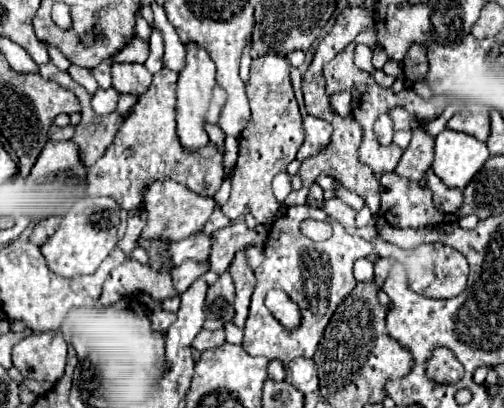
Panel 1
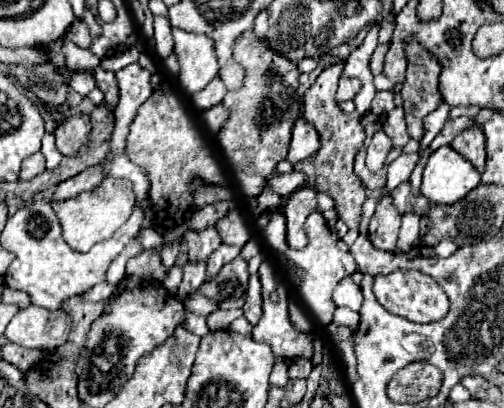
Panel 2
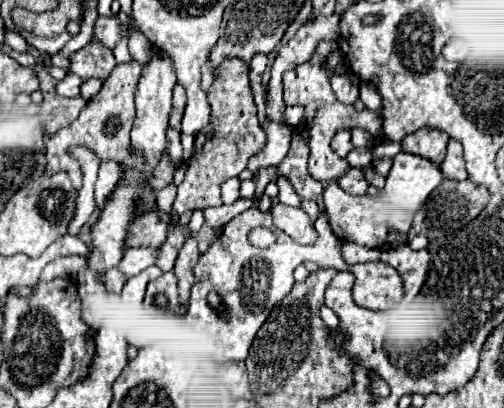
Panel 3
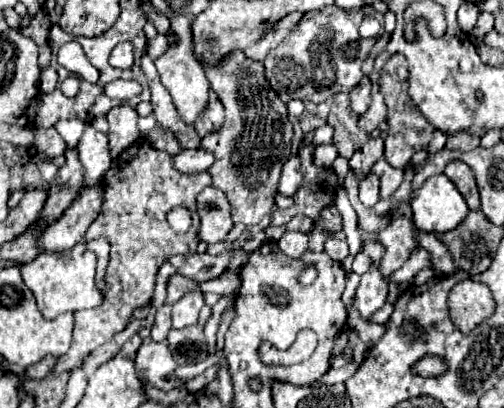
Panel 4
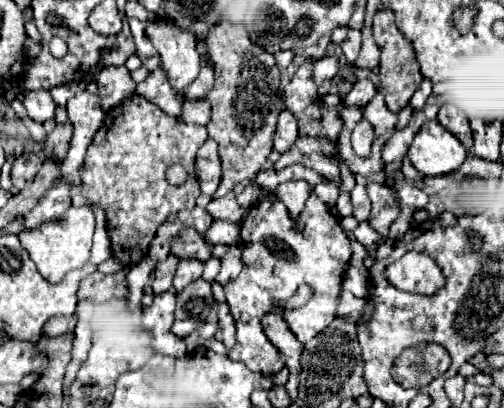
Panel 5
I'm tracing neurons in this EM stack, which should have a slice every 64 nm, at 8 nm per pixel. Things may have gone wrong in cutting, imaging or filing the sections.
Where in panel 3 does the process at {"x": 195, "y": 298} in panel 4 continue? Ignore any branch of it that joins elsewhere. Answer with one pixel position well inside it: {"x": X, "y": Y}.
{"x": 73, "y": 407}

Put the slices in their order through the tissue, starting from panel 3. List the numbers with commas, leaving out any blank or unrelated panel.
3, 1, 2, 5, 4

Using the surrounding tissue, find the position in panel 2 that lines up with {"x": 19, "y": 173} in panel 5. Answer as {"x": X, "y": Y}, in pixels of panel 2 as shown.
{"x": 59, "y": 139}

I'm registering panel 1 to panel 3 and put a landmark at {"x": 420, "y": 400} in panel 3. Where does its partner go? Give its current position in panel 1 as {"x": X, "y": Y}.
{"x": 491, "y": 378}

